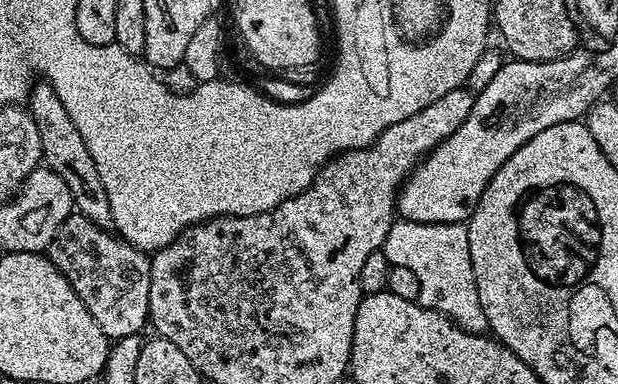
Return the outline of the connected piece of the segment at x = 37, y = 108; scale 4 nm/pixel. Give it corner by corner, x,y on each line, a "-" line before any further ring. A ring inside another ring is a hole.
49,86
41,87
35,87
29,93
28,111
40,130
42,159
45,167
60,174
60,178
64,178
64,182
68,184
77,215
88,218
100,228
109,229
114,222
112,206
108,206
108,190
104,190
104,182
100,182
96,162
92,154
88,154
88,146
84,146
84,138
80,138
80,130
76,130
76,122
68,118
68,110
64,110
64,102
60,102
56,90

